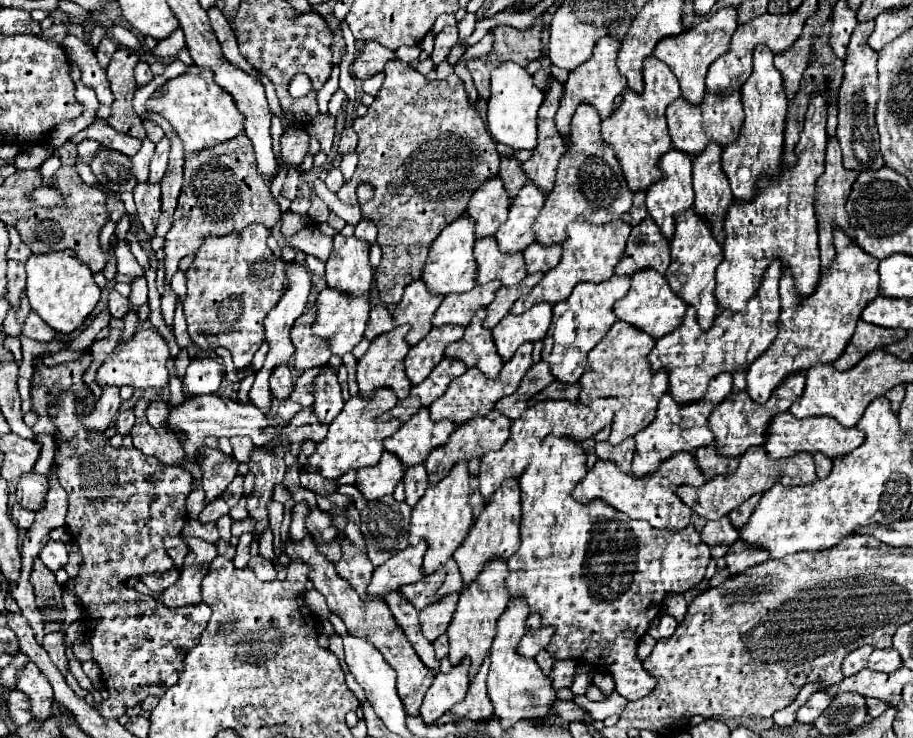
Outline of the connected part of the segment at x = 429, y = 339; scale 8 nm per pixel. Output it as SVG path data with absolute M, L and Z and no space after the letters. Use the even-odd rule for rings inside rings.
M461 325L433 327L425 339L413 345L405 357L405 373L413 385L421 383L431 369L441 361L445 347L463 337L465 329Z

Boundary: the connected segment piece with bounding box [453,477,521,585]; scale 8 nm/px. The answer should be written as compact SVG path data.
M509 477L503 481L503 485L489 497L483 511L475 519L473 527L469 529L469 535L463 539L459 549L455 551L453 559L459 565L459 571L463 575L463 583L469 585L477 573L483 569L483 563L495 557L509 559L521 545L519 541L519 521L521 521L521 503L519 503L519 479Z

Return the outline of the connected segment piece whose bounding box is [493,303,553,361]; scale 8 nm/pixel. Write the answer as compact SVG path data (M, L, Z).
M547 303L533 305L523 315L509 313L507 317L503 317L493 327L493 339L503 361L509 361L521 343L543 339L551 325L551 317L553 307Z

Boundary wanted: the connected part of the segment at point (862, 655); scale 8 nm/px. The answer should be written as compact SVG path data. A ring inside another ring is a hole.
M867 645L867 647L859 647L859 649L851 651L851 653L845 657L845 661L843 661L843 675L855 675L857 671L865 669L871 651L873 651L871 645Z

